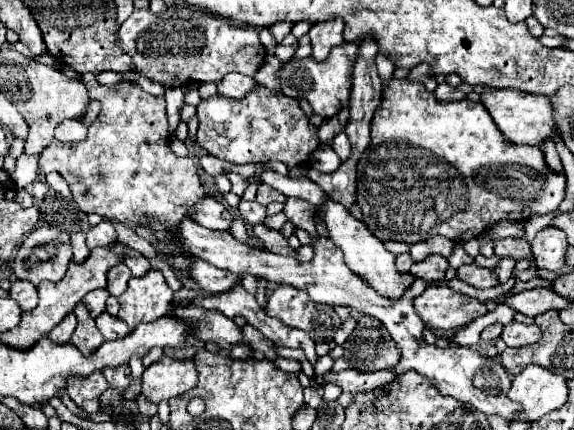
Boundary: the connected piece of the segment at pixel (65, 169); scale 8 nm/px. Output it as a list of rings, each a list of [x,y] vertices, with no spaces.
[[[92,72],[83,74],[83,83],[92,99],[98,99],[102,109],[100,115],[94,119],[94,123],[88,129],[88,137],[78,143],[60,143],[52,141],[42,153],[40,153],[38,166],[42,167],[45,174],[51,171],[60,173],[70,191],[72,199],[76,201],[78,209],[84,213],[96,213],[106,217],[108,221],[116,221],[126,225],[128,229],[136,227],[148,227],[154,235],[154,239],[160,243],[162,253],[166,257],[174,259],[174,267],[178,271],[184,271],[190,275],[190,255],[176,243],[178,241],[178,227],[184,219],[190,219],[194,205],[202,201],[204,187],[198,177],[198,167],[188,157],[178,157],[170,149],[170,135],[168,135],[168,121],[166,121],[166,109],[164,109],[164,97],[154,97],[146,93],[140,85],[136,85],[130,79],[122,79],[118,85],[106,87],[96,81],[96,75]]]

